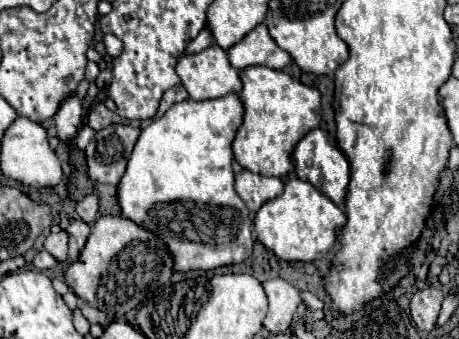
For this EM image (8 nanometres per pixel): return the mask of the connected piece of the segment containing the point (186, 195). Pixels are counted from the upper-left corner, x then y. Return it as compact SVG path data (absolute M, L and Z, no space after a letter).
M239 95L219 99L175 103L163 117L153 119L139 135L135 149L127 161L127 171L117 187L117 203L121 215L133 219L139 227L153 231L173 255L173 271L209 271L243 263L253 251L251 217L243 199L233 189L233 151L231 141L243 119L243 103Z

